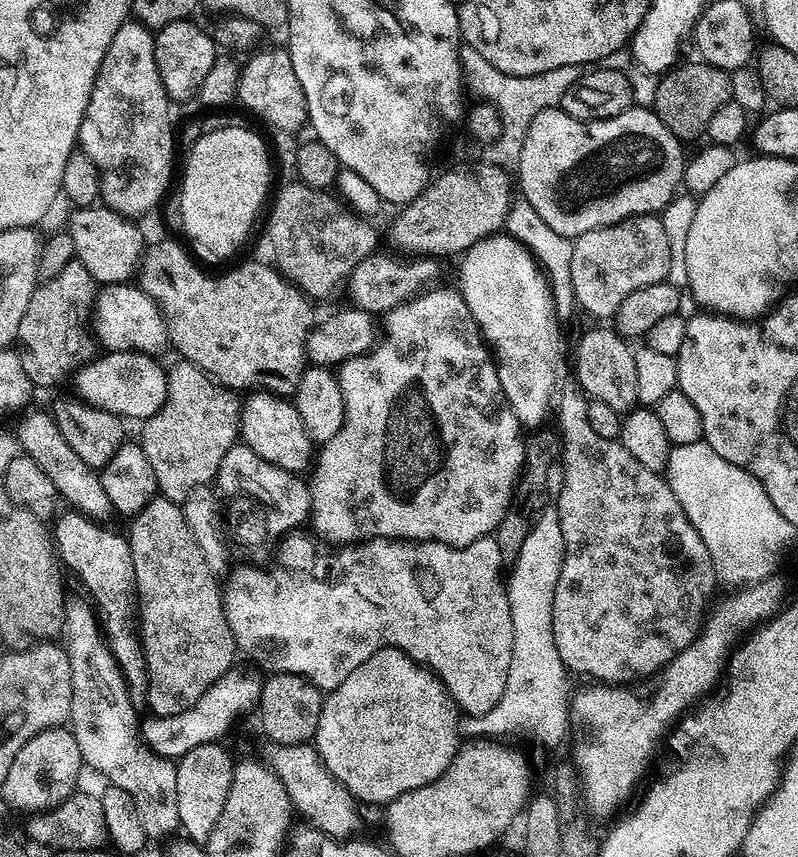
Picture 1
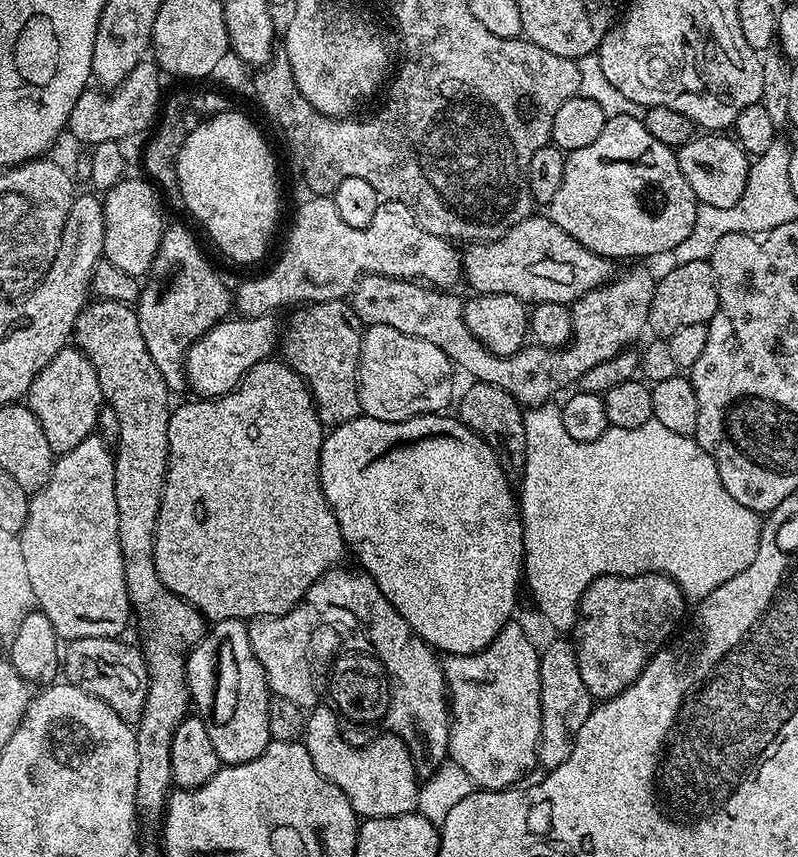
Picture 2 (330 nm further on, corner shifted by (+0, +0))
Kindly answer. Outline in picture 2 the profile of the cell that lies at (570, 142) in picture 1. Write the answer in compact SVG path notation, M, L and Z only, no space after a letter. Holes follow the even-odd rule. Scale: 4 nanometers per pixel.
M609 116L597 140L565 155L562 186L547 204L546 215L586 250L619 262L627 256L647 258L678 246L694 230L697 207L690 182L678 170L676 152L658 142L646 130L643 119ZM648 184L664 184L668 188L668 232L660 232L664 220L648 216L640 208L640 200L636 200L636 192L648 188Z

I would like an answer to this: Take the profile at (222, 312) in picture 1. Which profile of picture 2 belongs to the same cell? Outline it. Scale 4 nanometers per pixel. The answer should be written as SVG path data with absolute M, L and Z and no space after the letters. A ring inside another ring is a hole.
M344 300L309 303L307 306L297 307L295 311L289 318L288 325L285 328L283 325L282 328L282 359L306 381L308 389L312 391L312 401L316 404L321 424L325 429L331 430L361 415L356 379L360 373L360 347L364 341L362 325L351 303Z

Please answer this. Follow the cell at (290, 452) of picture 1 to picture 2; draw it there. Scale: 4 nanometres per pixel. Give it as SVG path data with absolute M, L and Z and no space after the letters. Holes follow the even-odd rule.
M433 414L431 416L412 416L408 420L402 422L382 422L378 418L370 418L366 415L355 416L350 422L346 422L342 426L331 429L325 435L322 442L322 450L320 451L320 485L326 494L326 502L330 502L330 506L334 510L334 518L338 518L338 526L342 530L342 538L346 545L347 551L352 552L360 559L359 567L367 572L369 576L374 578L374 582L378 586L378 590L382 590L382 594L386 594L386 598L394 606L394 610L398 610L398 614L402 614L402 618L406 618L406 622L414 631L424 639L424 643L429 648L440 654L448 656L469 656L475 652L480 652L486 646L490 646L490 642L507 626L513 619L512 611L516 608L516 595L519 594L520 588L522 592L522 577L524 575L524 523L520 517L520 505L518 503L517 493L514 491L514 484L511 484L509 473L504 471L500 465L500 459L494 454L494 450L490 450L490 446L486 446L486 442L478 434L474 434L474 430L470 430L455 415L449 414Z

